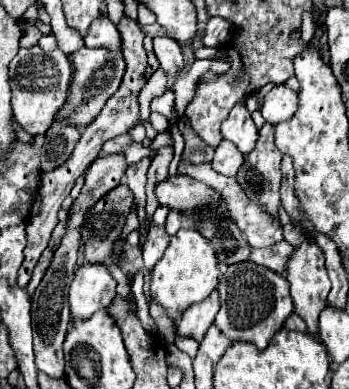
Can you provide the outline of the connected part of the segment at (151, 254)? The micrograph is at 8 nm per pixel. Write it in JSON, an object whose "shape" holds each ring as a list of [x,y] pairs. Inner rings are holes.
{"shape":[[[153,226],[149,230],[149,238],[143,246],[143,262],[149,270],[157,264],[157,258],[163,256],[167,244],[169,244],[169,234],[165,232],[165,226]]]}

